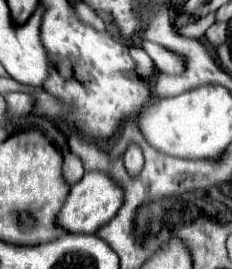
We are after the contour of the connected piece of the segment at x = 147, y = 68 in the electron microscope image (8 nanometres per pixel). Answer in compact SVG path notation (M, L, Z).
M131 47L129 51L131 51L131 57L137 61L139 75L143 75L147 79L153 73L153 61L149 59L149 55L141 47Z

